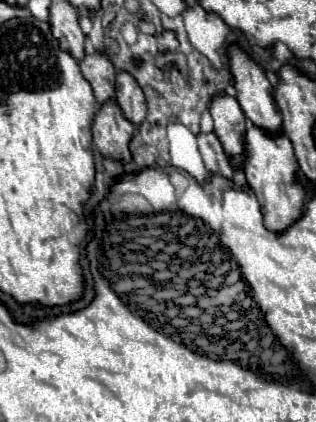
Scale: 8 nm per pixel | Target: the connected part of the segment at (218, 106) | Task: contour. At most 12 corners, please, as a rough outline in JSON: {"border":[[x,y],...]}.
{"border":[[228,93],[210,101],[214,131],[242,165],[246,115]]}

